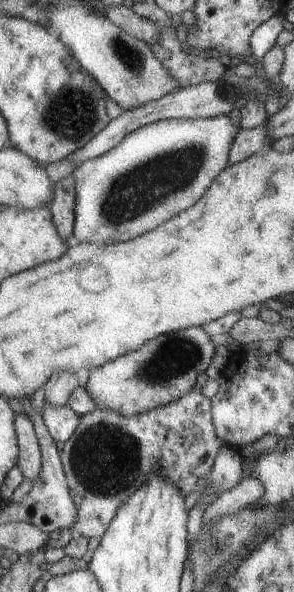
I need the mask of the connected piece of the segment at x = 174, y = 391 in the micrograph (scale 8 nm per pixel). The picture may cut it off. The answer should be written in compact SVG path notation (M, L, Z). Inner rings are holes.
M200 327L186 328L156 336L142 348L128 352L90 370L86 392L97 407L118 412L122 416L136 416L182 398L199 384L210 366L217 345Z

